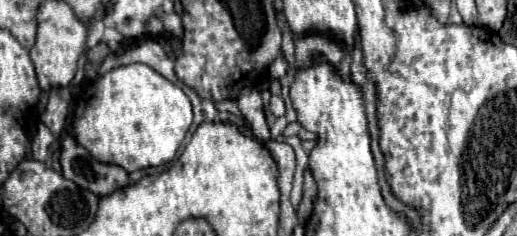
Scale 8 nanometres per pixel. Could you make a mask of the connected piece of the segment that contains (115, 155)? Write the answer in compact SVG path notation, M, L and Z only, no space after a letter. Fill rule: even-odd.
M130 64L100 76L84 92L76 106L70 134L98 162L124 166L130 174L170 162L184 142L190 124L192 104L182 88L146 64Z

